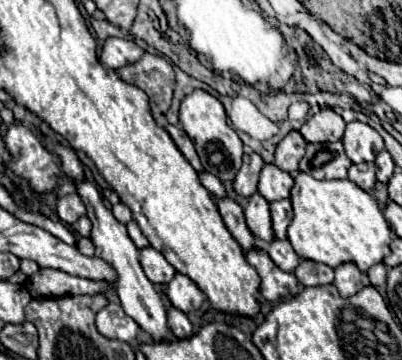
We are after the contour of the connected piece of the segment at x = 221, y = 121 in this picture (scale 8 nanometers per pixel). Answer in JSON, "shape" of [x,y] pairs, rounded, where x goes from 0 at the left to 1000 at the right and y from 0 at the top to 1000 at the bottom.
{"shape":[[[485,250],[470,267],[460,267],[460,278],[450,283],[445,333],[450,333],[450,350],[465,367],[465,378],[480,389],[505,467],[520,483],[535,483],[550,506],[580,506],[585,478],[604,456],[604,444],[600,444],[604,439],[604,394],[595,389],[590,367],[570,350],[555,289],[535,267],[505,256],[505,250]]]}

